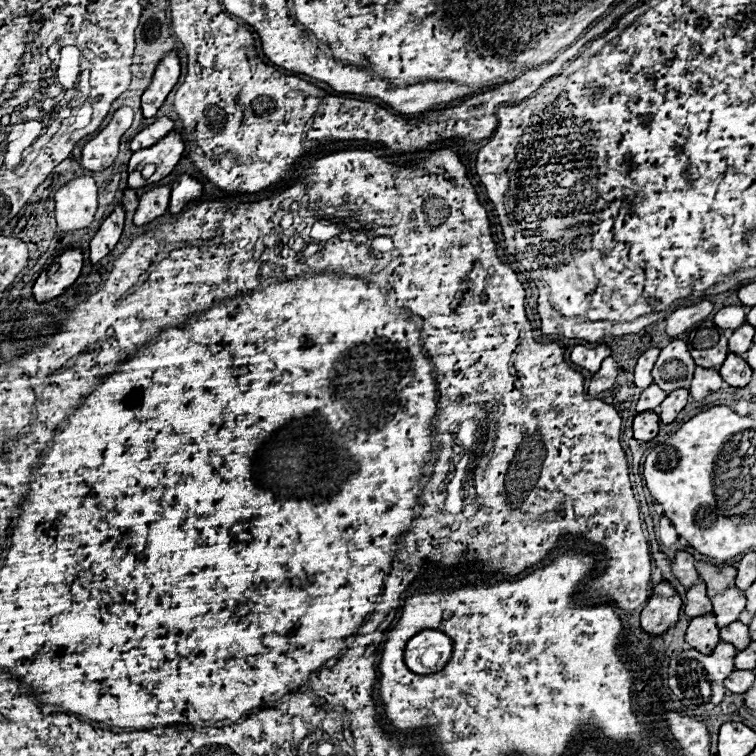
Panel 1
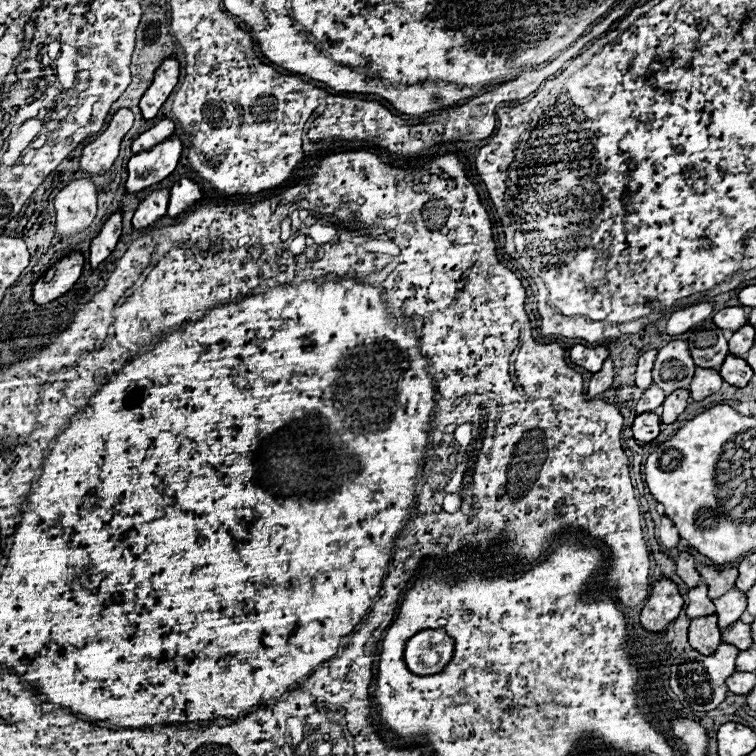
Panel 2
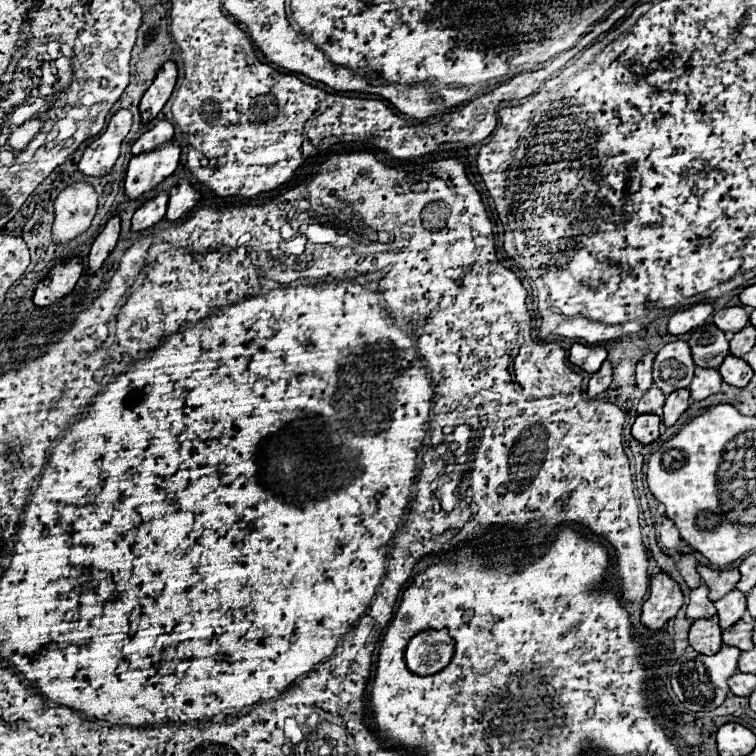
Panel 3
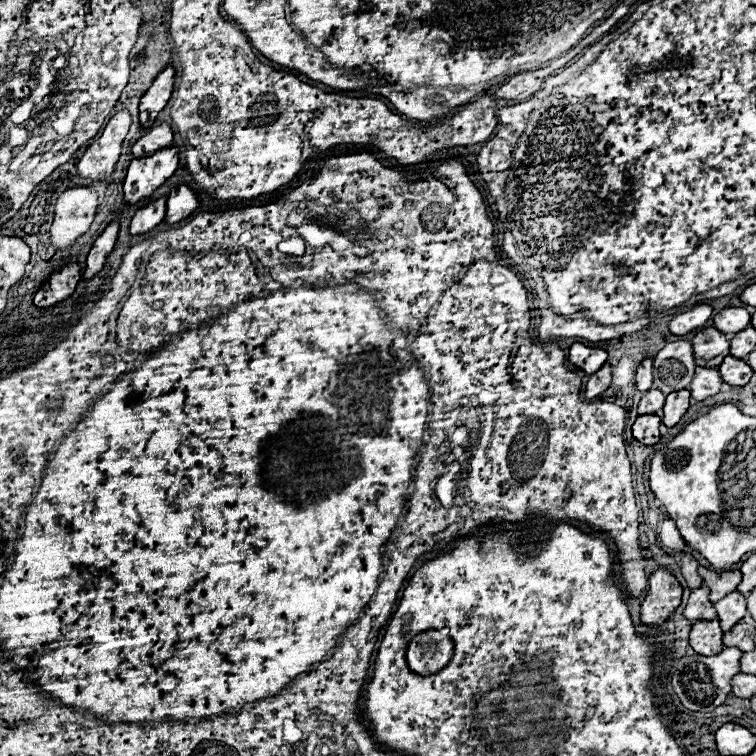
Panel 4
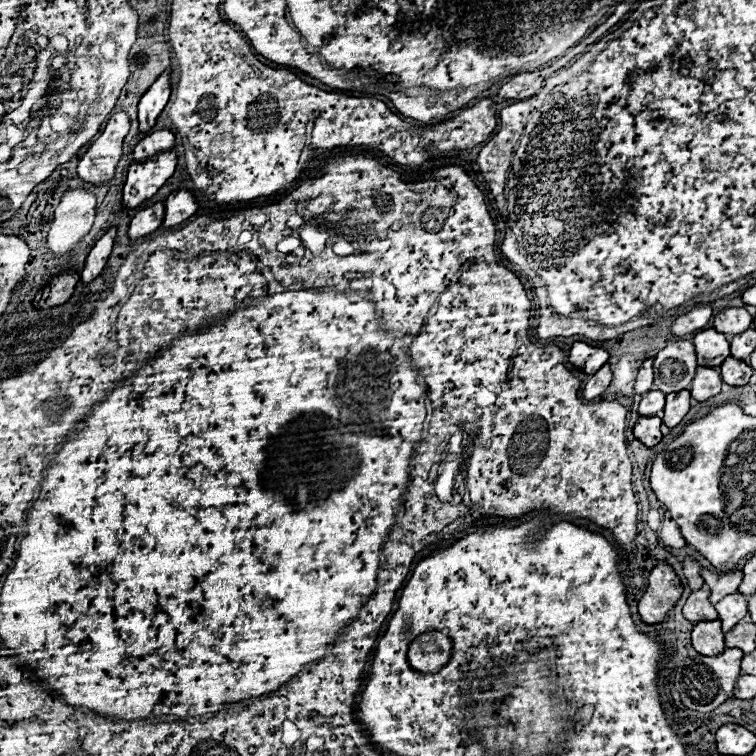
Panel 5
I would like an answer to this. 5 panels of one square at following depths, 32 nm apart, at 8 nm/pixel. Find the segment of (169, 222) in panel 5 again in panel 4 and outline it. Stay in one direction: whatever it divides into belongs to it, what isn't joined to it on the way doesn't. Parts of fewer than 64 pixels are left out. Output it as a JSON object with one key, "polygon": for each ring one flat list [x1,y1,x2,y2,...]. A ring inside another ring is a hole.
{"polygon":[[186,184,174,188,168,194,168,210,166,210,166,222,168,224,176,224,184,218,188,218,194,210,198,208,198,198,196,192,192,188,188,188]]}

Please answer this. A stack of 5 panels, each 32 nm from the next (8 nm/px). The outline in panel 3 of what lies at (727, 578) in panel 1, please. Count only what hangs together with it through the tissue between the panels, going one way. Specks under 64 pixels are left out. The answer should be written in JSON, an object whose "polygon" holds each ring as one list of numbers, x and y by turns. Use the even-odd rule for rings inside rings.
{"polygon":[[698,564,698,572,704,578,706,586,710,588,710,594,708,594,710,600,716,600,716,598,722,598,724,594,728,594,728,590,734,590,736,582,740,580,740,572,736,568,712,570,712,568]]}

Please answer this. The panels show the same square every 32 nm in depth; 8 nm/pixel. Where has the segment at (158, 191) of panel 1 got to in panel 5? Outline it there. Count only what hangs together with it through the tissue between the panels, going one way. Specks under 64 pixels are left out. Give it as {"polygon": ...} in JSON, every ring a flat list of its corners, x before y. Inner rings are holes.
{"polygon":[[164,200,152,204,144,210,138,210,136,216,130,222,130,228,128,228,130,238,136,240,140,236,146,236,146,234,154,232,162,224,162,218,164,218]]}

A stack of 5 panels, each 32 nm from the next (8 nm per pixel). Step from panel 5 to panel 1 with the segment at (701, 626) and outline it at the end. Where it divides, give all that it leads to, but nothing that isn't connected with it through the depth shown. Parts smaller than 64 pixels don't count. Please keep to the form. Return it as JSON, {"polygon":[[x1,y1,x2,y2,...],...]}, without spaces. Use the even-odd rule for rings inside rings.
{"polygon":[[704,614,700,618,690,620,690,626,686,630,686,642,692,648,708,654,716,646,718,640,720,640,720,636,718,636,714,614]]}

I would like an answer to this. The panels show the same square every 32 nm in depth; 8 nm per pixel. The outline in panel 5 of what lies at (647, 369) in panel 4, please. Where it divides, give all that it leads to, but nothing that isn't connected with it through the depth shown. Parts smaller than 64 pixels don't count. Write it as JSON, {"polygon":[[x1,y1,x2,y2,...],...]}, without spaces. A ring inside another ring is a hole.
{"polygon":[[652,358,644,360,640,370,638,370,638,376,636,376,636,392,638,394,644,394,650,390,652,386,652,380,654,380,654,374,652,374]]}

